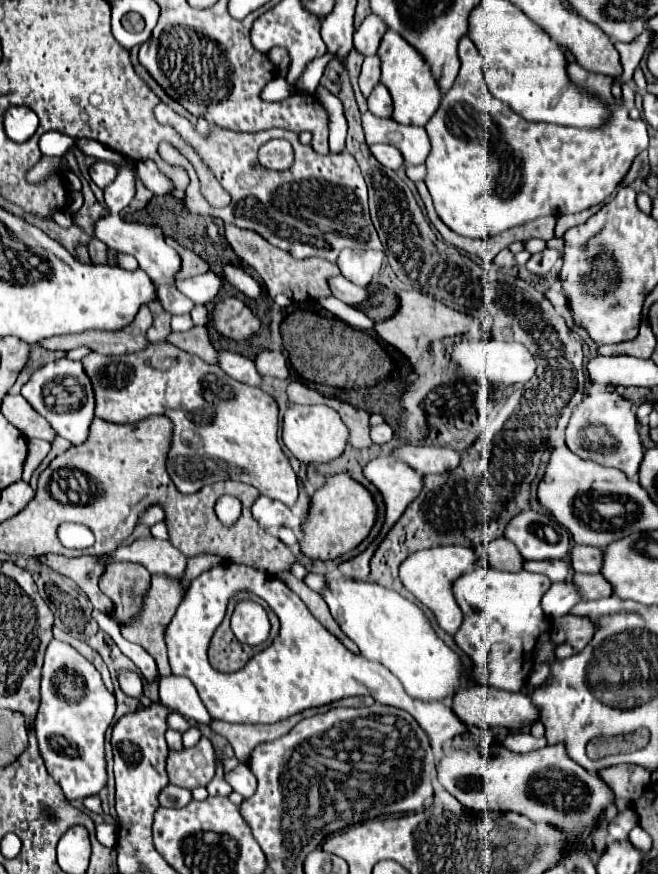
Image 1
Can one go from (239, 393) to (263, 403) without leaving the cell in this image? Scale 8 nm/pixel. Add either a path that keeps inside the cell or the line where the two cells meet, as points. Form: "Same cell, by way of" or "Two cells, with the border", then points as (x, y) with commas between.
Same cell, by way of (251, 402)

